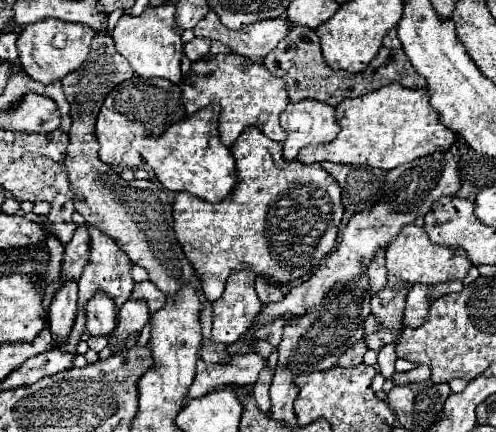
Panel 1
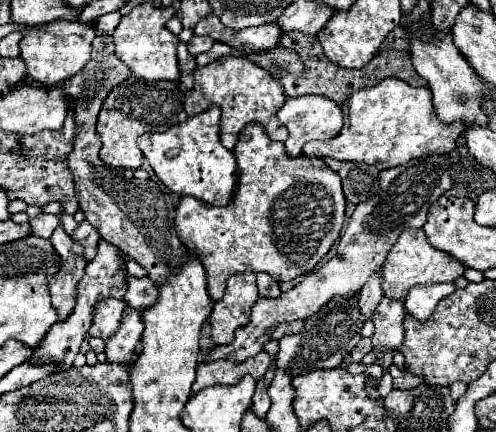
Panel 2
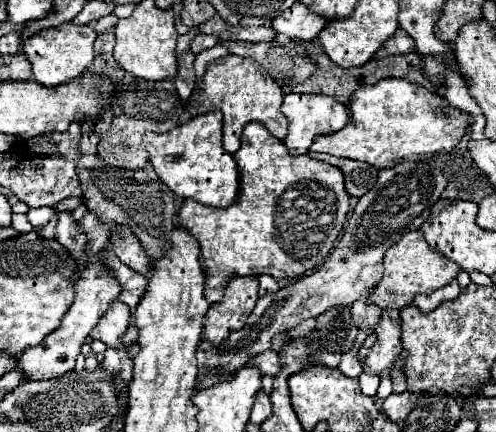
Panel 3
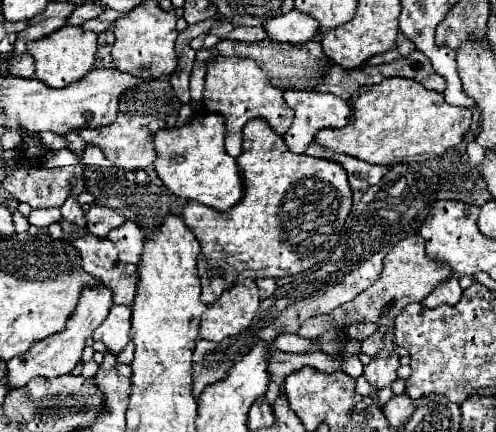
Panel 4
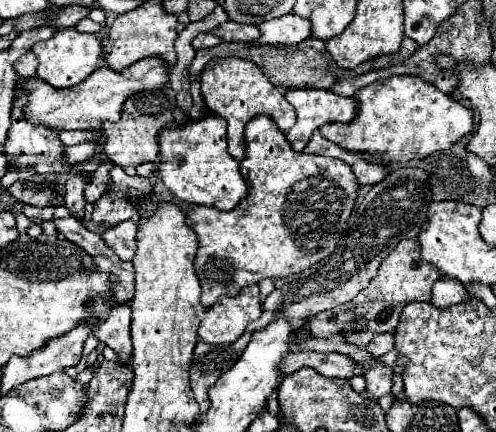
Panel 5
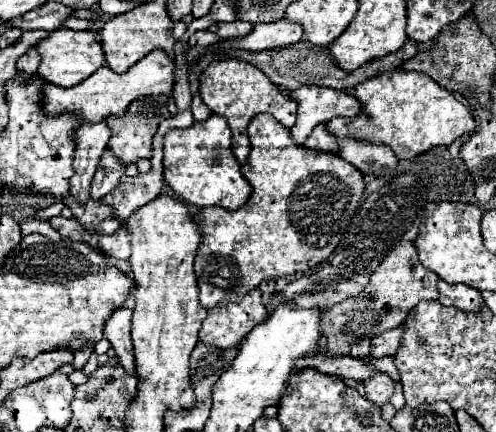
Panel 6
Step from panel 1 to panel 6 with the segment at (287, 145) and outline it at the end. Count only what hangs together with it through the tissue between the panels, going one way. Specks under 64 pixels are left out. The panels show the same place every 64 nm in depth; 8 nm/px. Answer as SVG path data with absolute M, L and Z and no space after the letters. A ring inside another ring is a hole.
M302 86L290 92L290 98L298 104L298 120L290 128L296 146L304 146L306 138L318 124L326 124L336 116L354 118L360 112L358 100L342 90Z

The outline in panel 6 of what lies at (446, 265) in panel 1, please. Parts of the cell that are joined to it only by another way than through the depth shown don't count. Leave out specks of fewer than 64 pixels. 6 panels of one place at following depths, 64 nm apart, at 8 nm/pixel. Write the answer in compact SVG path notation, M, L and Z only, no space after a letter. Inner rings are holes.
M400 242L376 268L370 276L368 288L364 288L358 296L344 300L336 308L324 310L320 320L320 334L328 338L328 350L332 356L346 356L350 352L350 344L368 336L374 338L386 330L398 328L406 314L422 300L436 300L436 282L438 276L424 268L418 260L418 252L414 242Z

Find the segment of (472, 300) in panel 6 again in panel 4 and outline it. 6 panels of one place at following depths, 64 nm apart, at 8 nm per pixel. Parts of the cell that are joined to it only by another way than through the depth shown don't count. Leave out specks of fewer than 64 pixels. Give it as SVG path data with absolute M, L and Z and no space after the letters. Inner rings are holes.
M450 276L444 284L440 284L438 288L434 288L434 292L428 294L422 300L422 304L426 308L436 308L440 304L458 304L460 296L462 296L462 288L458 284L458 278L456 276Z

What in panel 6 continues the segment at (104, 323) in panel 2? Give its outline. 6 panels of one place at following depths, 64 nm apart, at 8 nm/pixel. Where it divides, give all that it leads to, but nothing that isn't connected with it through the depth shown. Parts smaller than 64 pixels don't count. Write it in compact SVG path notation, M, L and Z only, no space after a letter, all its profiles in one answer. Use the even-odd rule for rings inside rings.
M116 308L112 316L104 324L104 338L110 342L110 346L116 350L116 358L120 366L124 366L130 374L136 374L134 370L134 350L130 340L130 318L132 310L128 308Z

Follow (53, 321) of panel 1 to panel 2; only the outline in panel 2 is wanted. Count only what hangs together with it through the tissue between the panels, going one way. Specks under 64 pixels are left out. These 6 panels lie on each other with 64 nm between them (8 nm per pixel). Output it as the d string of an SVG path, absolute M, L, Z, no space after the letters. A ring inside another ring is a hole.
M60 226L50 236L50 242L62 260L60 270L48 280L48 288L58 320L66 320L76 304L76 286L86 268L86 260L82 256L84 248L80 248L80 244L76 244L76 240L72 240Z

